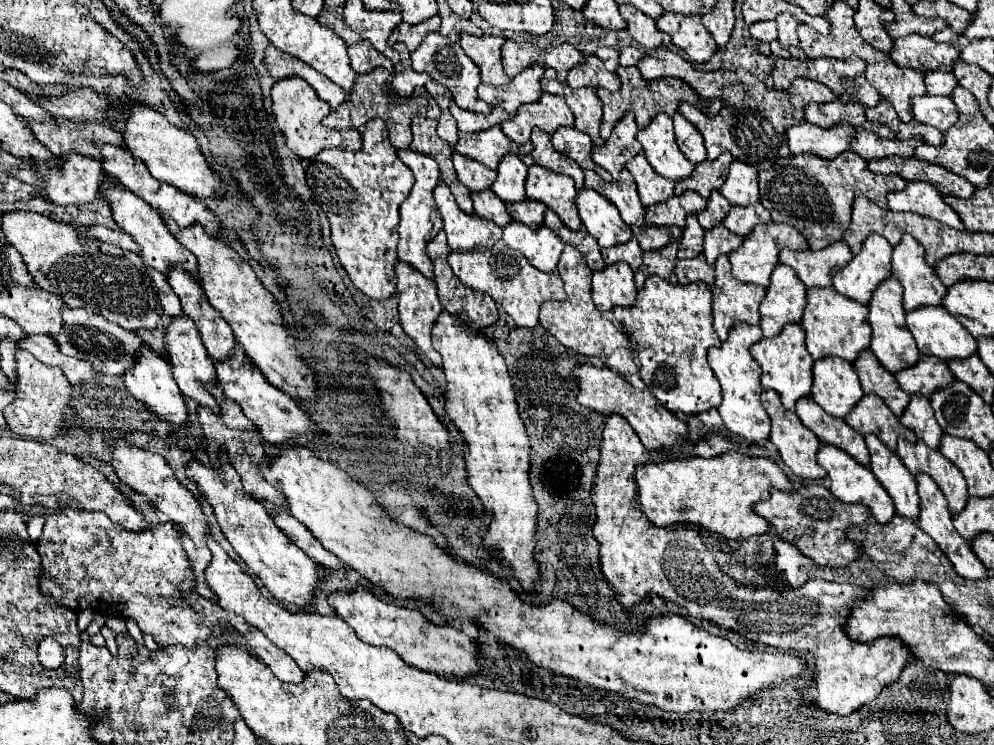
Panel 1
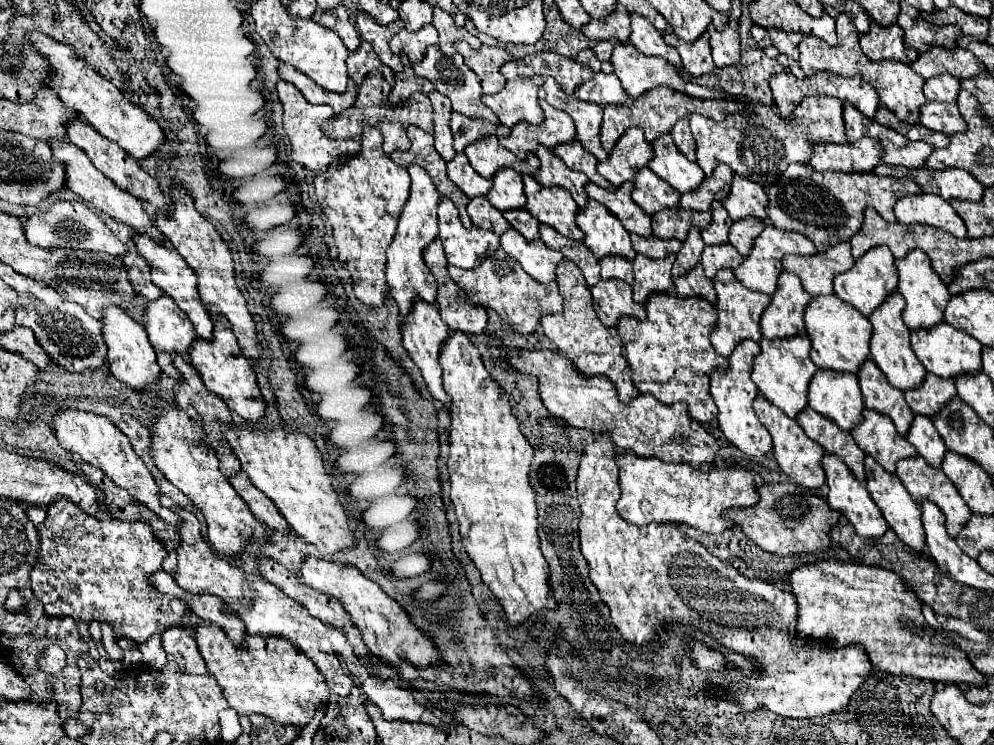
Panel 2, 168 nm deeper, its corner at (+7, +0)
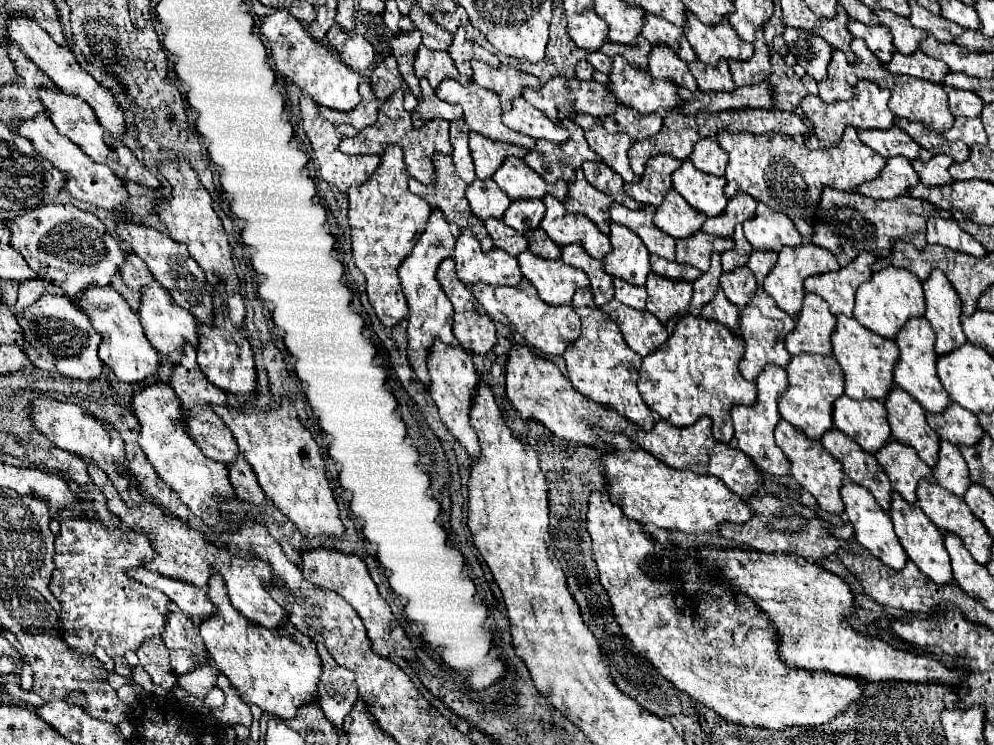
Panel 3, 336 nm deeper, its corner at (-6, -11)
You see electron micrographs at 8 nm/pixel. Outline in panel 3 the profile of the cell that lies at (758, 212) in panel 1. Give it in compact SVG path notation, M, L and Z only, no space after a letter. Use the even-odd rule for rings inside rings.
M758 249L752 251L752 255L750 255L750 259L748 259L746 265L752 269L752 273L754 273L758 285L764 281L766 273L774 267L776 257L778 257L776 251L758 251Z

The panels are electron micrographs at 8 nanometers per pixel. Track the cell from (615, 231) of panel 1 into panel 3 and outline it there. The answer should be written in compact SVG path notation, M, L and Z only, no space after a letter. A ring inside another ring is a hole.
M618 223L610 225L608 237L612 251L602 259L606 273L622 277L632 285L644 285L646 275L650 273L650 253L646 245L642 245L642 239Z

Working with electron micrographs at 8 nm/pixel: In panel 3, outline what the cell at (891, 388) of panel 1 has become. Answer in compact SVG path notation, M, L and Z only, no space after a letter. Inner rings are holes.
M898 385L890 389L890 393L884 399L884 407L888 411L888 425L892 429L892 437L904 445L910 445L918 451L920 459L934 467L934 461L938 459L938 445L940 437L934 433L934 429L926 423L926 411L918 401L908 397L908 393L902 393Z

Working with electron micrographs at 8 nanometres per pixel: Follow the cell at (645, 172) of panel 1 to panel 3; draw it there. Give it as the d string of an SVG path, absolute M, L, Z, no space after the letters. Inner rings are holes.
M670 189L664 195L664 201L654 213L654 225L676 239L690 237L692 233L700 231L704 221L704 213L698 213L692 205L686 205L686 199L680 197L676 189Z

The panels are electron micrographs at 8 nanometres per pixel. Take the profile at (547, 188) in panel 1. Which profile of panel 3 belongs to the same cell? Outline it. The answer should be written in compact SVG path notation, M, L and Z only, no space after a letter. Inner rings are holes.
M544 195L542 201L546 205L546 215L540 227L554 243L558 243L560 247L578 243L596 259L602 259L610 251L608 237L602 235L600 229L592 221L588 221L588 217L566 213L566 209L562 209L562 203L552 195Z

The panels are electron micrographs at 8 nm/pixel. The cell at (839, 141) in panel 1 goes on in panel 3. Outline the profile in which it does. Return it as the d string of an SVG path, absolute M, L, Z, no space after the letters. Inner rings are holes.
M888 157L876 179L858 185L854 191L872 199L892 199L906 195L906 189L918 185L918 175L906 157Z

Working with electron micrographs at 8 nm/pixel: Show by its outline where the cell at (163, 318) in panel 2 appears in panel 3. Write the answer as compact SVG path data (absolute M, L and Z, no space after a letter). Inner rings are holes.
M156 281L152 285L146 287L146 291L142 293L142 303L140 303L140 323L144 327L144 333L148 337L148 341L154 345L154 349L166 357L172 365L178 365L178 361L184 355L184 345L198 345L198 323L192 317L190 311L186 311L184 307L176 305L176 301L170 297L170 293L166 293L166 289L162 289L162 285L158 285Z

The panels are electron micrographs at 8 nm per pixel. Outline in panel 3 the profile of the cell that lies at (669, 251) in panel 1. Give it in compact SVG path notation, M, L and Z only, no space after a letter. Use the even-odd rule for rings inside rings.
M650 273L646 279L648 303L646 311L656 315L658 321L668 323L670 317L688 309L692 299L692 285L688 281L674 281Z

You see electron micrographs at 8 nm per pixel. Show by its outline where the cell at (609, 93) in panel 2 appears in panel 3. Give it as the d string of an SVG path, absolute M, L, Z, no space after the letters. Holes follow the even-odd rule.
M618 103L614 113L606 115L602 125L610 133L626 133L634 141L652 137L662 127L662 115L660 113L636 113L636 109L630 109L624 103Z

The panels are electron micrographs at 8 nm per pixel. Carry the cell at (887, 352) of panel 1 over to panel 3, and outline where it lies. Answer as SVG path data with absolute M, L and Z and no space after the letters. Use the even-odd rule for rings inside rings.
M912 317L898 331L896 345L900 349L898 361L894 365L894 381L896 381L896 385L902 387L906 393L910 393L926 411L942 413L946 409L946 405L950 403L950 397L946 397L946 389L942 389L942 383L938 381L938 375L936 375L934 331L930 329L930 323L924 317Z

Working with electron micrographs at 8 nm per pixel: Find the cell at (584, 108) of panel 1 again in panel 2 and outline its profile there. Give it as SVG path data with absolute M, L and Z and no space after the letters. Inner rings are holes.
M571 98L571 102L553 102L557 108L565 110L573 120L577 128L577 140L583 144L585 150L595 154L599 162L607 160L607 152L601 146L599 132L603 122L603 108L597 104L581 102L577 98Z

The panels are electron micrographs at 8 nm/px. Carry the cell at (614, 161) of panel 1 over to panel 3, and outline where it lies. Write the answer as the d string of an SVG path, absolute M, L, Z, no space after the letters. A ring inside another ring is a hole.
M654 155L648 159L644 167L644 175L640 175L640 181L636 183L626 183L624 191L640 201L640 203L650 203L650 205L660 205L664 193L672 187L670 175L674 169L678 169L682 161L670 157L670 155Z

